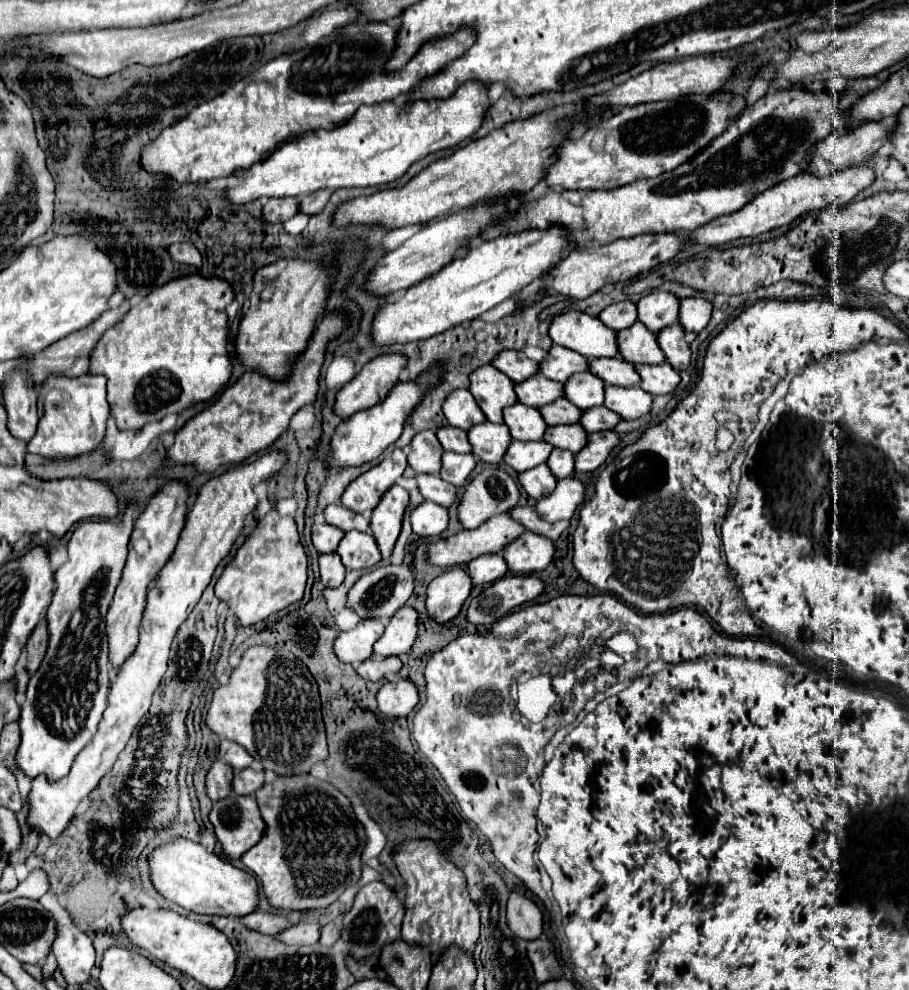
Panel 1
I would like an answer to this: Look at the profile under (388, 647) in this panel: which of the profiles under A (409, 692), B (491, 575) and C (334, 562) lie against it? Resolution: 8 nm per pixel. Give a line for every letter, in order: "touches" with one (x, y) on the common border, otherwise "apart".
A: apart
B: apart
C: apart

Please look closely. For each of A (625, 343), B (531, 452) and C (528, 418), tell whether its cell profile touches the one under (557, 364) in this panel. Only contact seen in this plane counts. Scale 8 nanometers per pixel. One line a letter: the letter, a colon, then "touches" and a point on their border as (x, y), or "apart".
A: apart
B: apart
C: apart

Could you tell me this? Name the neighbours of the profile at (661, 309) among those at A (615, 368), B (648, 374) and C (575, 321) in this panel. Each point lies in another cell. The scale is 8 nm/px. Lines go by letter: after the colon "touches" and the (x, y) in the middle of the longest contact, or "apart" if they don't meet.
A: apart
B: apart
C: apart

